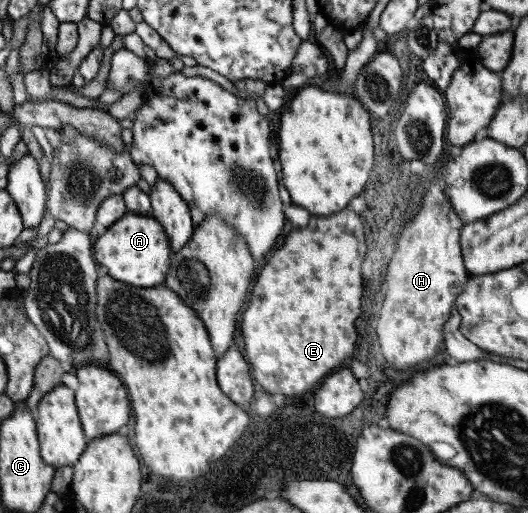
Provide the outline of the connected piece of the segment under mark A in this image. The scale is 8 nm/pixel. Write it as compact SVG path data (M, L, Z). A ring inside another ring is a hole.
M126 212L118 220L115 220L100 236L96 237L92 243L95 264L104 266L106 268L105 274L111 276L114 280L120 280L120 282L127 285L142 286L142 288L155 287L164 282L170 266L169 257L173 253L164 229L151 216Z

